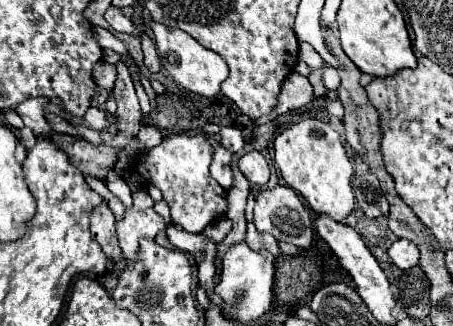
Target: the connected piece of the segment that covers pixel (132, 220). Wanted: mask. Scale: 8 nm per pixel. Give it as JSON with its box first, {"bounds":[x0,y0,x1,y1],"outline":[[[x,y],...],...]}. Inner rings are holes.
{"bounds":[116,208,166,262],"outline":[[[126,208],[122,220],[116,220],[116,238],[122,248],[122,258],[126,262],[134,262],[138,254],[138,240],[154,238],[162,228],[166,228],[166,222],[154,212],[154,208]]]}

